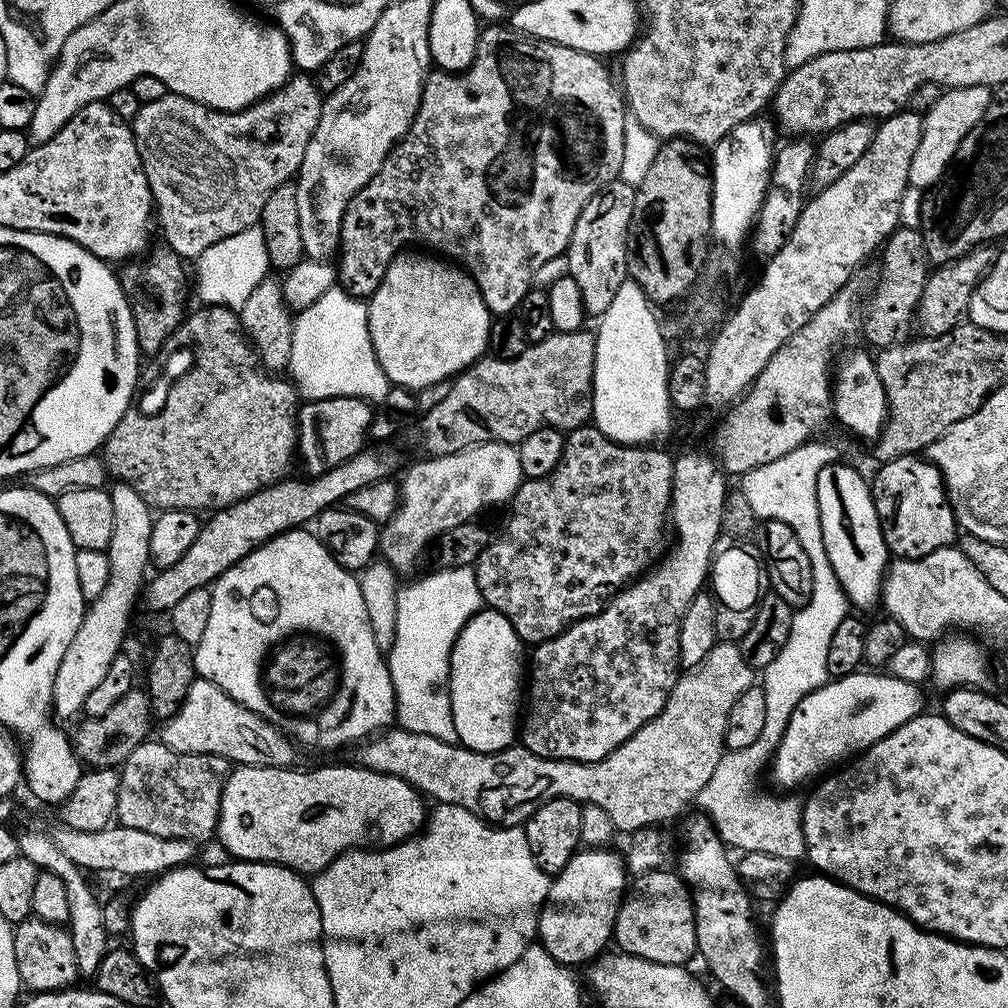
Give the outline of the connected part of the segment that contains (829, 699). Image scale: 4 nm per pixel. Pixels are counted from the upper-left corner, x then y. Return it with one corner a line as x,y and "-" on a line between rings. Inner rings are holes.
857,670
849,676
829,679
798,702
770,761
770,772
772,768
773,778
784,787
781,789
795,789
792,788
795,784
811,776
819,777
841,762
851,761
874,742
886,738
886,734
898,730
898,726
910,722
910,718
921,715
923,708
920,707
924,704
921,685
891,674
875,676
872,672
875,671

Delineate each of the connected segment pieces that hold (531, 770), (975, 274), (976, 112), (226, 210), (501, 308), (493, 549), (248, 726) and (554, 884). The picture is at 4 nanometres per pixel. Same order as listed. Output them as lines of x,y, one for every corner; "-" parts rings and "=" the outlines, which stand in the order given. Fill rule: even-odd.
716,643
697,668
687,669
676,679
674,690
670,698
666,698
666,706
662,706
660,713
598,762
583,764
573,760
551,760
523,746
503,748
497,752
475,752
459,742
442,742
442,738
430,738
430,734
418,734
399,726
389,727
363,741
355,749
354,760
361,768
402,778
402,782
414,786
425,797
433,796
433,801
462,806
493,826
514,828
523,825
538,806
554,798
570,798
579,800
581,805
602,806
602,810
610,814
610,822
617,833
631,834
639,828
664,826
667,820
683,817
689,811
688,803
691,805
702,786
710,782
718,762
724,757
726,718
730,718
730,706
734,706
738,694
753,687
752,676
754,670
746,658
742,658
739,643
=
981,246
970,249
965,256
957,260
949,260
946,264
933,267
928,273
928,281
922,290
922,298
916,307
914,328
921,337
941,336
952,332
954,326
965,323
970,306
970,298
980,281
984,279
997,249
992,246
=
986,86
950,88
944,90
938,102
923,113
922,138
918,142
918,150
914,150
908,175
908,183
913,189
928,187
931,189
939,185
956,158
956,151
962,138
966,138
966,134
970,134
970,130
974,130
976,123
984,117
984,111
992,101
993,95
993,89
=
308,74
293,75
277,92
271,92
257,104
243,108
240,112
217,112
215,108
208,108
205,104
199,104
190,98
178,95
177,92
169,91
162,98
156,98
154,102
141,104
138,114
130,123
138,146
138,154
142,158
142,166
146,170
146,182
152,191
152,203
155,205
154,216
158,221
159,231
160,228
164,231
163,243
174,249
181,258
195,258
202,254
202,250
214,246
214,242
222,242
222,238
230,238
230,234
238,234
238,230
257,227
262,214
262,206
266,206
266,198
270,198
270,194
274,194
278,186
289,183
299,173
302,158
306,154
306,146
310,146
310,138
314,134
314,126
318,126
318,118
323,105
322,93
317,88
315,79
=
492,22
487,25
480,33
480,41
476,47
476,57
474,62
468,69
459,74
454,72
442,72
439,70
429,71
428,78
424,82
424,93
420,99
420,105
416,111
416,117
412,123
412,129
409,130
407,136
400,141
392,150
391,156
382,166
382,170
378,170
378,174
374,174
374,178
370,178
370,182
366,182
366,186
362,186
362,190
358,190
358,194
354,194
354,198
346,206
346,214
342,218
342,226
340,227
340,246
338,249
338,284
345,292
349,292
352,296
357,298
371,298
374,290
378,290
378,286
382,282
382,278
386,274
386,270
390,266
390,262
398,255
401,250
407,249
409,246
419,246
424,250
431,250
433,253
439,254
444,258
451,258
459,267
463,268
469,276
472,277
473,282
478,286
478,290
482,294
482,298
486,302
489,313
493,317
507,316
515,313
520,307
522,298
529,290
532,289
532,279
534,274
540,271
541,267
549,262
552,258
557,258
559,255
567,253
568,243
574,234
574,226
578,226
578,214
582,214
582,210
586,206
586,202
590,202
590,198
594,198
594,194
598,194
611,182
617,179
620,175
620,167
622,166
622,150
624,149
624,131
629,121
624,117
624,110
626,114
626,100
622,95
621,89
612,81
610,73
604,69
605,61
598,56
591,56
589,52
579,52
570,46
562,46
558,42
550,42
543,40
537,36
528,36
524,32
517,32
511,26
505,26
503,23
=
594,426
571,429
565,435
564,449
562,450
562,462
546,474
546,478
534,478
524,480
516,493
512,495
510,507
512,507
512,521
505,526
498,535
492,539
490,546
482,550
482,554
476,559
476,581
480,591
481,601
491,611
502,614
514,626
521,642
528,646
535,646
562,634
572,624
579,620
590,618
604,609
604,605
620,591
626,584
631,584
641,574
648,571
657,563
658,557
665,551
664,527
670,524
670,509
672,507
672,479
674,478
673,453
663,452
660,446
637,446
634,444
617,444
602,430
=
197,678
190,686
178,714
174,714
169,720
163,721
159,727
158,739
160,743
170,746
172,750
186,754
223,756
225,760
236,766
249,764
263,768
290,768
297,763
296,751
298,751
298,748
289,737
285,736
266,718
254,714
254,710
246,710
246,706
242,706
237,700
230,698
226,694
226,690
222,690
222,686
218,686
209,680
=
585,847
577,850
570,862
561,872
555,873
554,879
548,886
548,897
540,907
540,921
536,927
538,942
559,964
565,966
587,965
605,951
604,948
613,939
616,930
616,915
620,909
620,902
626,895
626,860
623,855
611,852
611,847

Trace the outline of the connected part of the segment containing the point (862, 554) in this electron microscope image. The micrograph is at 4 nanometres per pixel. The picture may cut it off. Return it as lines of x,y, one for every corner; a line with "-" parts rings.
833,462
825,464
818,474
816,497
818,498
818,514
822,522
822,542
826,542
826,554
830,558
830,566
834,566
834,574
848,595
849,605
856,608
877,607
881,603
881,584
884,581
885,569
890,563
890,553
882,538
882,526
878,514
874,510
872,489
869,481
856,468
848,464

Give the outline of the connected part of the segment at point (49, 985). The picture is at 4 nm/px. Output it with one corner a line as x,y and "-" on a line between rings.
31,915
21,924
15,925
12,937
14,938
14,962
18,966
20,982
29,993
62,992
77,983
74,942
67,927

